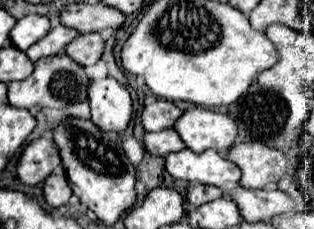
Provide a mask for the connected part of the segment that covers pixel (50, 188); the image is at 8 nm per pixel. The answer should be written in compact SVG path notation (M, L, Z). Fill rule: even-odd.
M51 174L47 180L45 180L45 188L43 188L43 194L45 194L45 200L49 206L53 208L59 208L63 204L69 202L71 198L71 186L67 182L67 176L63 174Z

